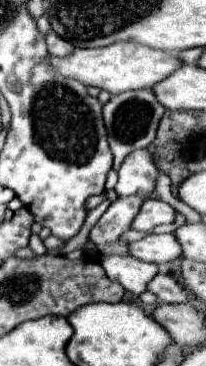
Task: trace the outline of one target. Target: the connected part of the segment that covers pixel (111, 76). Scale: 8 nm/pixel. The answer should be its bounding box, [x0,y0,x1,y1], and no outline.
[51,42,183,94]

